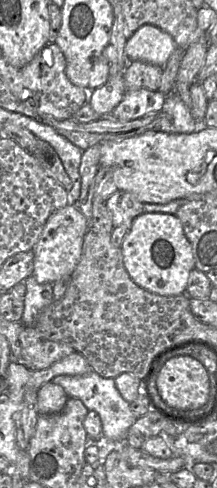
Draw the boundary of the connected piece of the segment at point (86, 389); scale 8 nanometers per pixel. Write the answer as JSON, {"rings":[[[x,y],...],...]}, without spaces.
{"rings":[[[91,370],[83,375],[58,375],[52,381],[60,385],[68,397],[80,399],[88,410],[95,411],[100,416],[105,439],[126,442],[129,428],[137,417],[131,410],[130,403],[118,391],[114,378],[102,377]]]}

